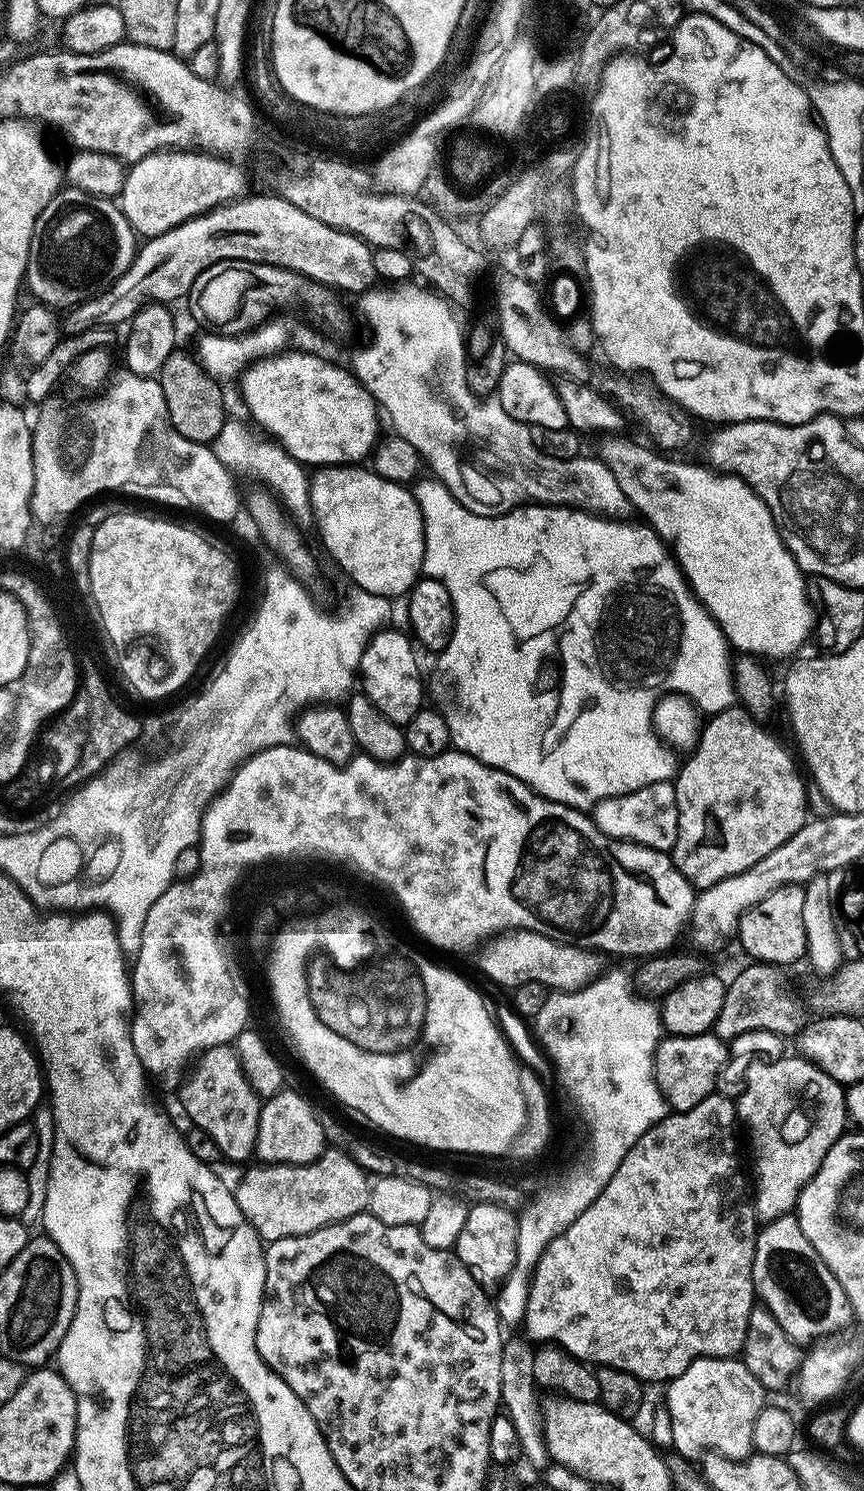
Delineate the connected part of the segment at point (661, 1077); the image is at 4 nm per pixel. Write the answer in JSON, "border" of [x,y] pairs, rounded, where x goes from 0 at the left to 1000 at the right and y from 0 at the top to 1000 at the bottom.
{"border":[[[828,693],[814,695],[770,694],[759,702],[759,725],[769,738],[778,746],[793,746],[813,736],[829,732],[833,719],[843,711],[843,700],[832,698]]]}

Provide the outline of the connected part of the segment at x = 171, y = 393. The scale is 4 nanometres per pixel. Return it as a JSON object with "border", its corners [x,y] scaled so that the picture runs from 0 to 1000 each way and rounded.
{"border":[[[199,236],[183,252],[192,266],[193,277],[197,278],[198,285],[206,291],[220,296],[242,298],[250,295],[264,280],[264,277],[259,275],[259,264],[256,262],[258,260],[233,246],[223,238],[218,239],[211,236]]]}

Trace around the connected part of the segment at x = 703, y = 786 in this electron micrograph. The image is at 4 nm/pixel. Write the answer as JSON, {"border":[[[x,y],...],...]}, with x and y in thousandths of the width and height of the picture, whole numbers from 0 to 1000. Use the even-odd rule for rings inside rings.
{"border":[[[860,474],[830,478],[821,483],[824,484],[809,489],[808,496],[799,504],[801,508],[786,513],[780,521],[785,562],[775,573],[782,583],[807,597],[868,584],[873,578],[882,578],[887,573],[899,570],[938,549],[931,523],[921,516],[920,508],[900,494],[892,494],[880,486],[883,485]]]}

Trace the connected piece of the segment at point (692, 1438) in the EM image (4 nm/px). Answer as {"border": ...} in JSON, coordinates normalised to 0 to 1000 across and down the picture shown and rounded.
{"border":[[[811,909],[799,916],[794,916],[789,922],[772,926],[772,931],[771,946],[775,956],[775,968],[777,970],[782,970],[779,972],[786,976],[797,978],[806,978],[806,976],[809,977],[816,973],[837,975],[838,963],[866,964],[874,950],[887,942],[887,932],[882,927],[868,922],[856,911]]]}

